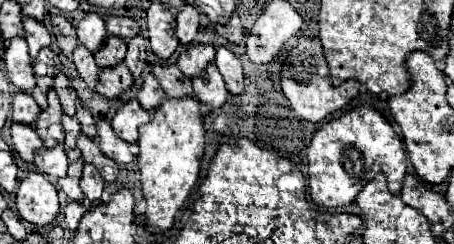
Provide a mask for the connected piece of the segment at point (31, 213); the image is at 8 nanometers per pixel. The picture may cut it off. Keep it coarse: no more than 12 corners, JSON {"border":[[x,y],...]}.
{"border":[[42,172],[16,190],[24,220],[46,226],[58,214],[58,192]]}

